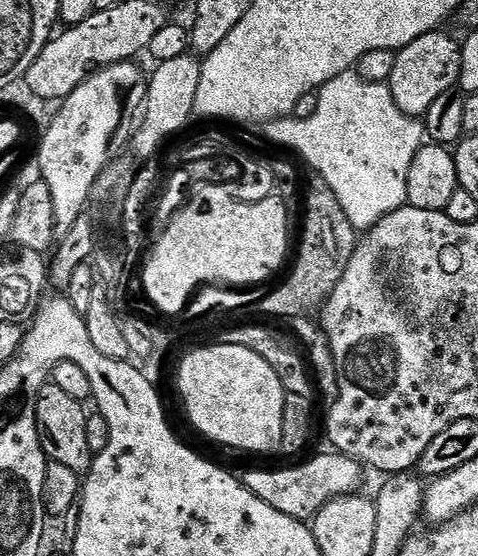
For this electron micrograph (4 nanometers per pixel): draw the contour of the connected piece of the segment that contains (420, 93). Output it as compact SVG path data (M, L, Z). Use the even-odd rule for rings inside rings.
M440 29L425 33L395 55L389 86L393 101L407 115L426 116L429 105L433 105L437 97L448 94L458 84L461 73L461 43L458 38L454 39L445 32L446 30Z

